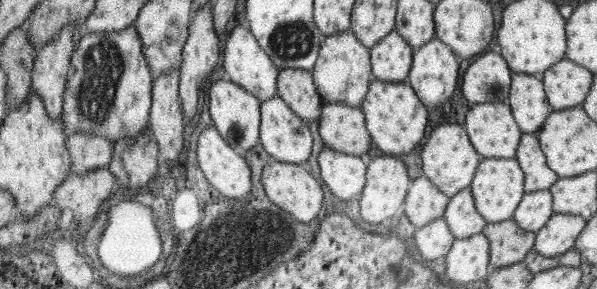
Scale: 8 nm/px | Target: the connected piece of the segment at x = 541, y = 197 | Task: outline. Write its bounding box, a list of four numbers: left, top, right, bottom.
[513,190,553,233]

